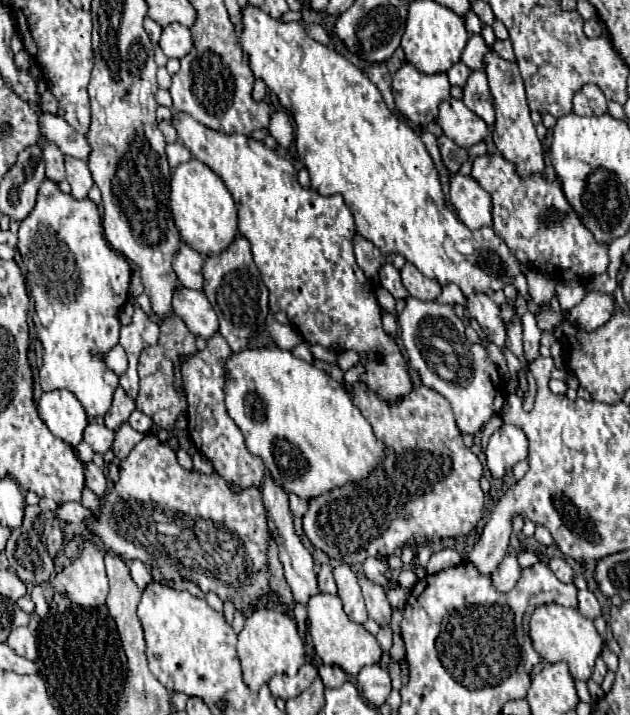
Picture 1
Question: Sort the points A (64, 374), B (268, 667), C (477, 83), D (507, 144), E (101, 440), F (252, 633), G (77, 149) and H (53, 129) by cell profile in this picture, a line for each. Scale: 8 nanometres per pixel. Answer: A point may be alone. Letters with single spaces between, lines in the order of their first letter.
A
B F
C
D
E
G H

